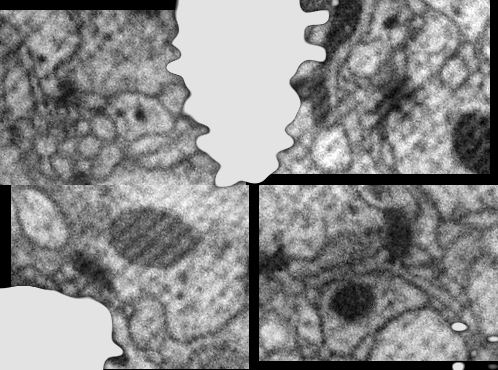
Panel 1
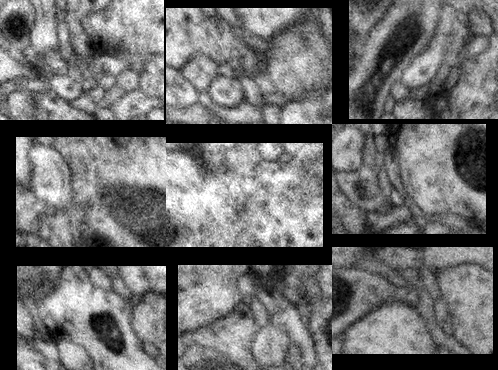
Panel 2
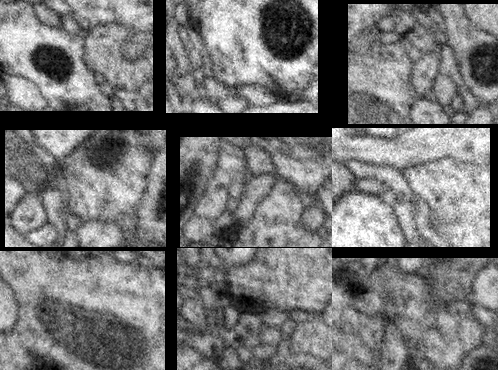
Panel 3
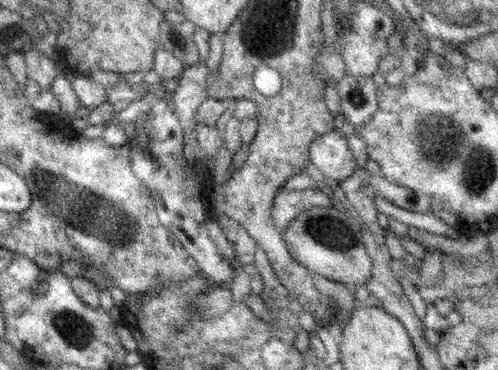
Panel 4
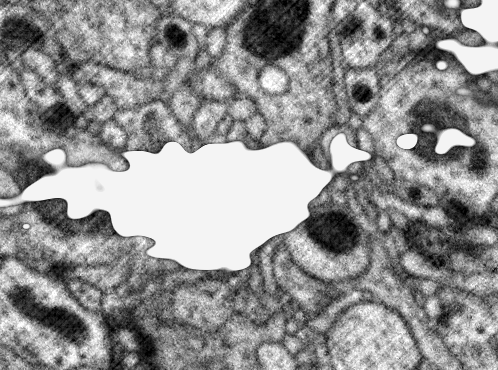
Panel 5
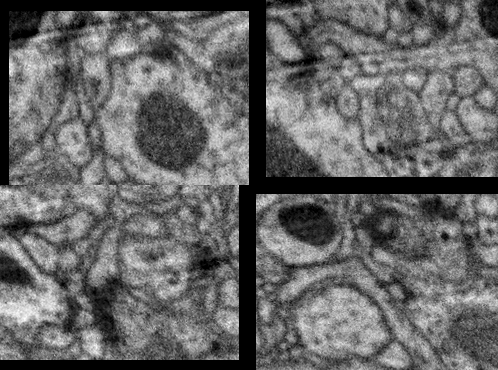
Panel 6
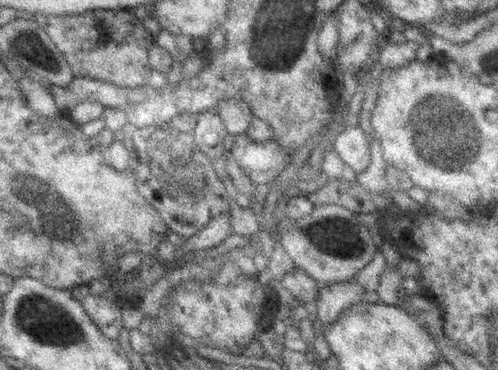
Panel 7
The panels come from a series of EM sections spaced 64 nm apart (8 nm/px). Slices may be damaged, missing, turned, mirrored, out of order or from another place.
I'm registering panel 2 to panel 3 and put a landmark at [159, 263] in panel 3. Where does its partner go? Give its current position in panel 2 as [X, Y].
[180, 150]

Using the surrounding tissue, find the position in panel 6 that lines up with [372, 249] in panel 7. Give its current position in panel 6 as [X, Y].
[337, 237]

